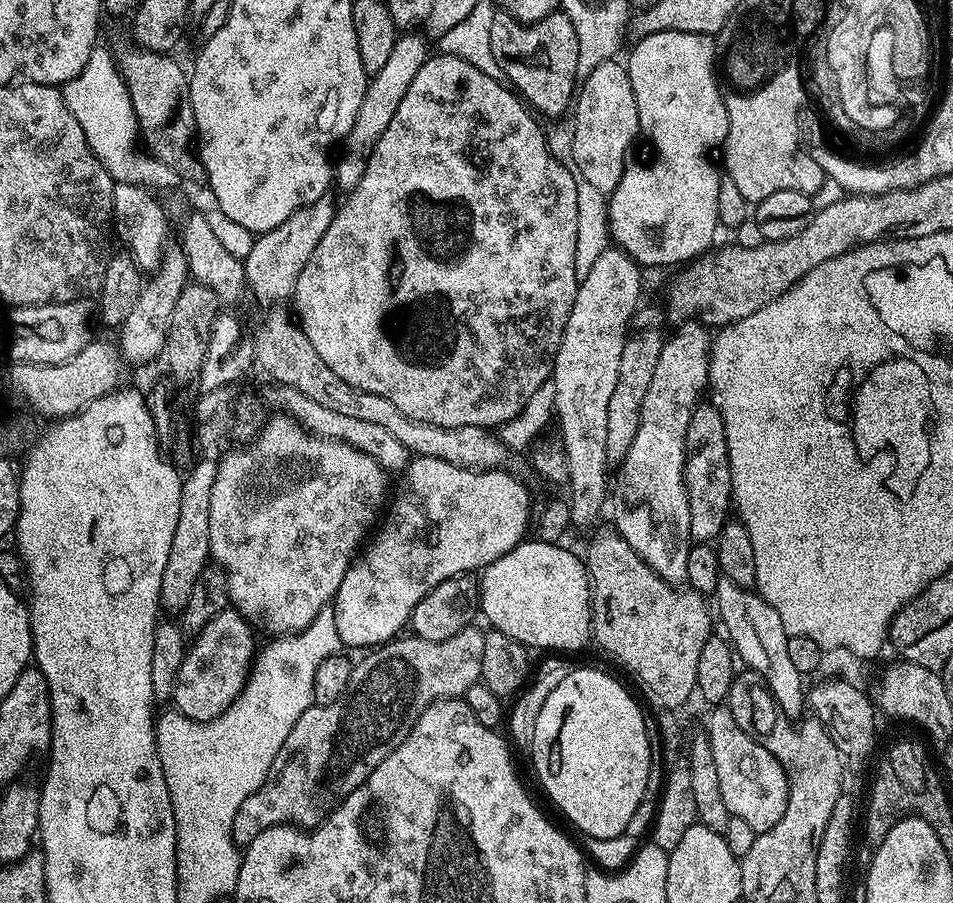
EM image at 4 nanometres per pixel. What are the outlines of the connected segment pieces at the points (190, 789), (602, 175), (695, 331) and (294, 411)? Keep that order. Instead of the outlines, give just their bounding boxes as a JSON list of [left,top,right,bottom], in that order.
[[155,607,342,838],[570,59,640,194],[610,319,713,586],[263,384,410,474]]

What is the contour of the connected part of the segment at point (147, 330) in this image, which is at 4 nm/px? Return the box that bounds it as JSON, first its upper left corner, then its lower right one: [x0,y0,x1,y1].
[118,246,189,364]

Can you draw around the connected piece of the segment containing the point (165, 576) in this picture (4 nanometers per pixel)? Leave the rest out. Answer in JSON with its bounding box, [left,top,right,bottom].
[160,459,217,614]

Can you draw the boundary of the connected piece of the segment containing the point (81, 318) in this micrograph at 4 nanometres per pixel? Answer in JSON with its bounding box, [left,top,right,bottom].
[8,299,94,364]

